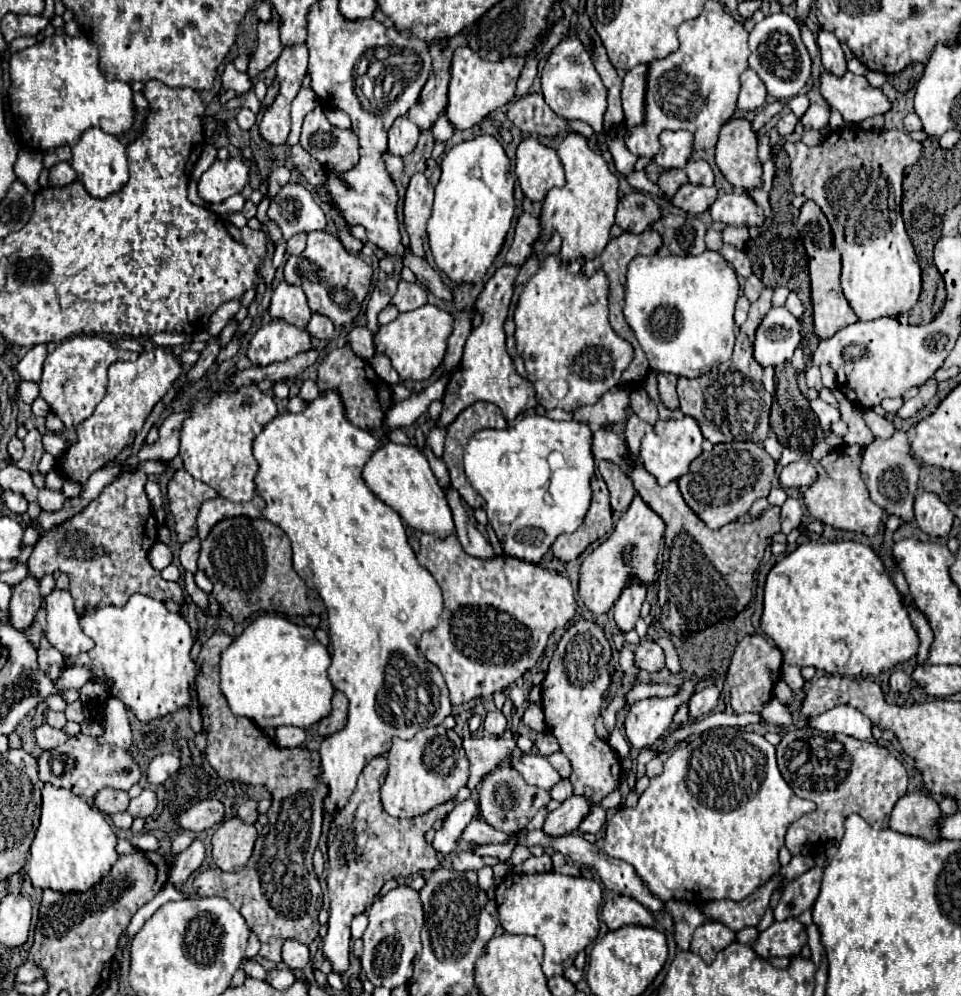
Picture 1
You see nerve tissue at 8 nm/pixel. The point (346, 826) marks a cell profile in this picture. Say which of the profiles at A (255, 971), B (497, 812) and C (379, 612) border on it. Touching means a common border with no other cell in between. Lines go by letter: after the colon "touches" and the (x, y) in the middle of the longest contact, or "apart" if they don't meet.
A: apart
B: apart
C: touches (357, 780)

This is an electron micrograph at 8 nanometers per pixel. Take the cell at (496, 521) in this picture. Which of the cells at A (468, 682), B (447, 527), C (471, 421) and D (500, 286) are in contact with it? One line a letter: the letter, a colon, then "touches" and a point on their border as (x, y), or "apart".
A: touches (520, 558)
B: apart
C: touches (463, 462)
D: touches (520, 416)

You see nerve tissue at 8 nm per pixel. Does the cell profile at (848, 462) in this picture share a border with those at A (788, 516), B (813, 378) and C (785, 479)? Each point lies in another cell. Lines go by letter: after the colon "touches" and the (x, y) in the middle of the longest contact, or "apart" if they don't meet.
A: touches (803, 506)
B: apart
C: touches (811, 484)

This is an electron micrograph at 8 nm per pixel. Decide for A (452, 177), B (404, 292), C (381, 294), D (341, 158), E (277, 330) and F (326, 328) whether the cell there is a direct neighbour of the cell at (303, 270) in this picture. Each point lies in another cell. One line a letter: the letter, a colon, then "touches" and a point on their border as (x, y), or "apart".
A: apart
B: apart
C: touches (367, 297)
D: apart
E: apart
F: touches (327, 317)

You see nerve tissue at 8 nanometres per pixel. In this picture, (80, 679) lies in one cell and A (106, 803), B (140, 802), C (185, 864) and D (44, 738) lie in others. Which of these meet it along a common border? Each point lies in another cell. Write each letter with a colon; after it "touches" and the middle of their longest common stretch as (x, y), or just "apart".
A: apart
B: apart
C: apart
D: apart

